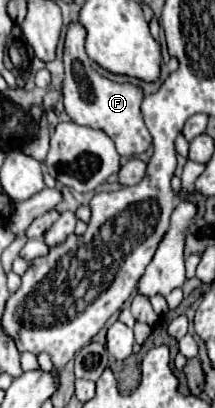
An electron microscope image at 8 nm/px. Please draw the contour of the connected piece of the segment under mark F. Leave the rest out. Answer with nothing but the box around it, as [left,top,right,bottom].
[63,23,151,157]

